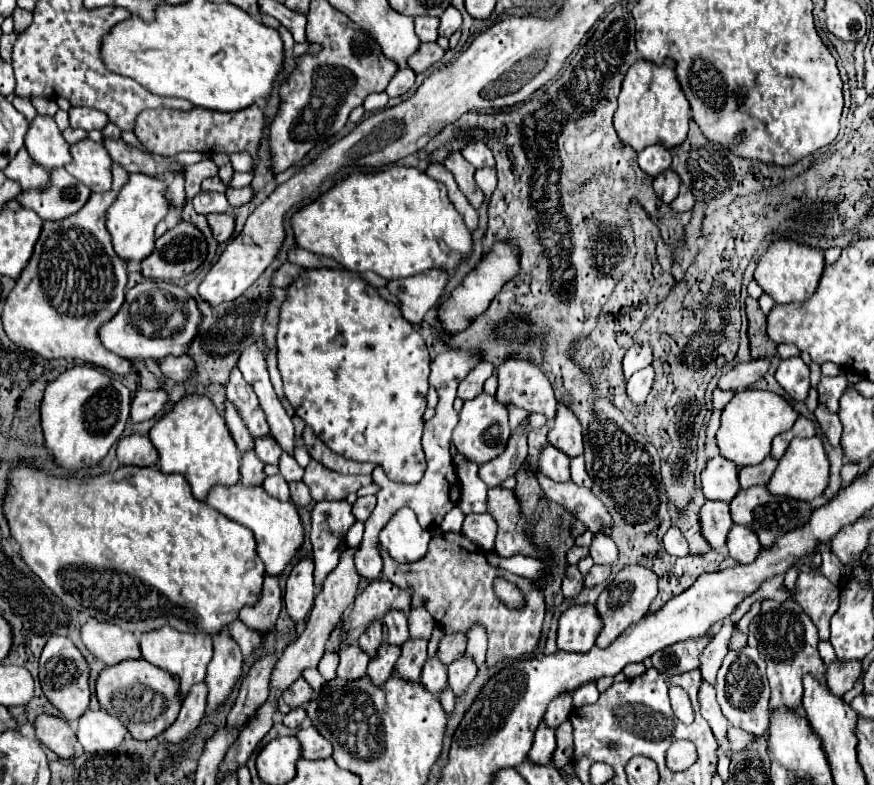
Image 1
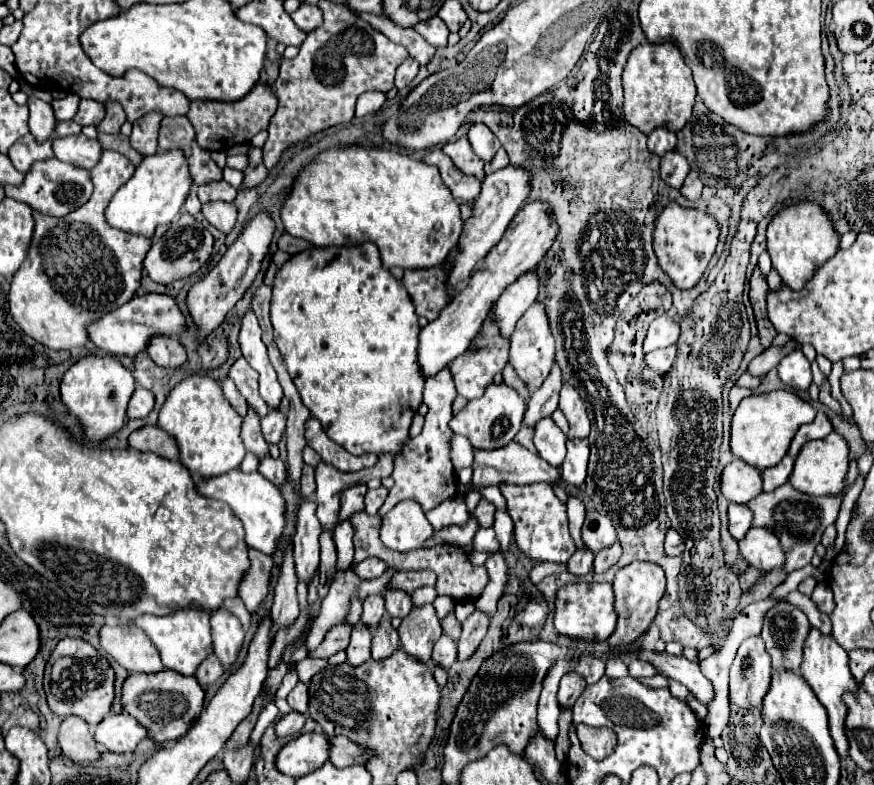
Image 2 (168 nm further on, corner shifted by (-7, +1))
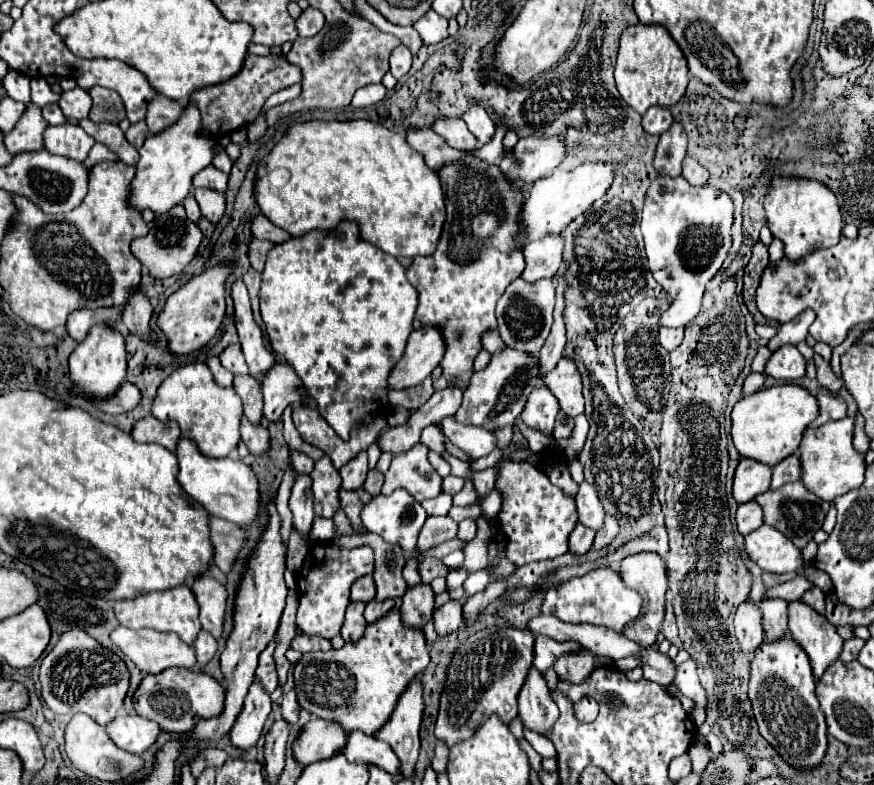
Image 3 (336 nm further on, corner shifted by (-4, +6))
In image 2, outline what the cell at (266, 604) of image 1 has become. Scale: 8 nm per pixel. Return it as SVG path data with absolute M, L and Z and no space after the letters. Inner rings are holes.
M250 549L250 559L252 559L252 567L244 575L238 595L242 597L246 609L250 613L254 613L254 611L258 611L258 607L264 603L264 599L268 595L270 571L274 567L274 561L270 555L264 555L256 549Z

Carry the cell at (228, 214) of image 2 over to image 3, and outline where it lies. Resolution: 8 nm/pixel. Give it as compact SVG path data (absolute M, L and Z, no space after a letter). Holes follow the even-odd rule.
M193 188L193 198L197 200L201 214L217 224L225 212L225 196L221 192L213 192L209 188Z

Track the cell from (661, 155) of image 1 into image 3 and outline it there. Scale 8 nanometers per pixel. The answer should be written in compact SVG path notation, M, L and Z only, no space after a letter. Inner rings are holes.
M651 106L643 114L643 128L649 134L663 134L665 130L669 130L671 122L673 122L673 116L669 108L663 108L663 106Z

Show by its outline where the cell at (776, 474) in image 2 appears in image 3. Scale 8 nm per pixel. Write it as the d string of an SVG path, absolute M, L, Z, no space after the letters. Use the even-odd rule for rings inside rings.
M793 454L793 456L781 460L777 466L773 466L773 482L771 482L773 490L781 488L783 484L797 482L797 480L801 480L801 460L799 460L799 454Z

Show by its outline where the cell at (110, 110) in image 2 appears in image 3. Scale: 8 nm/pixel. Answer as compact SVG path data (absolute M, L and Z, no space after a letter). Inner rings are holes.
M93 86L89 88L89 96L93 100L93 106L89 112L89 118L93 122L119 124L125 118L125 108L117 92L101 88L101 86Z

